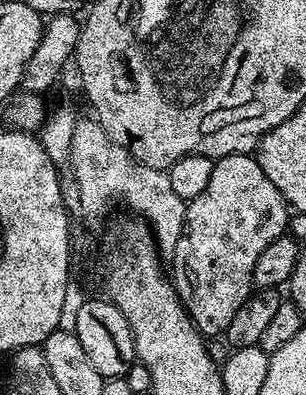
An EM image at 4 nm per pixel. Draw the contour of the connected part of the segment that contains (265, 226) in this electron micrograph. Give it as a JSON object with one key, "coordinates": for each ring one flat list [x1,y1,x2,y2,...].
{"coordinates":[[230,154,215,159,208,186,201,192,201,196,186,205,184,230,177,242,175,254,169,259,169,270,173,275,173,285,179,301,187,309,187,314,199,333,219,336,227,331,237,310,253,293,251,273,257,264,257,256,261,256,269,244,284,237,289,226,289,207,281,192,277,192,277,184,273,184,273,180,261,172,258,157,251,154]]}

